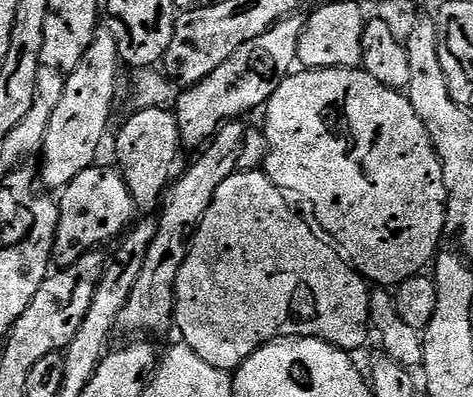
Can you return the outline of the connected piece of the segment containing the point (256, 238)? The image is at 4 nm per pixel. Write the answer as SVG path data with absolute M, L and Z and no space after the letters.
M238 171L232 173L230 177L223 179L222 185L219 186L219 191L215 191L215 199L211 199L211 207L207 207L201 224L197 226L192 234L191 244L188 246L185 255L185 262L177 276L175 329L181 332L180 340L189 345L191 351L195 351L195 355L199 355L199 359L204 359L205 362L211 363L211 367L235 371L259 347L263 347L269 341L277 340L278 337L317 337L321 341L326 341L346 351L358 349L369 341L367 339L369 333L371 334L369 316L370 286L365 278L357 272L356 268L324 236L321 236L322 238L317 237L318 230L312 224L309 226L289 206L288 200L290 201L290 198L264 171Z

